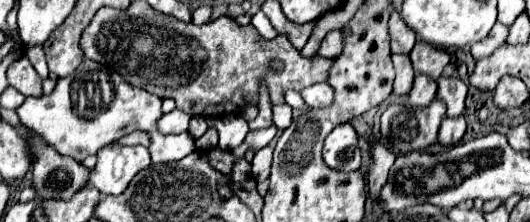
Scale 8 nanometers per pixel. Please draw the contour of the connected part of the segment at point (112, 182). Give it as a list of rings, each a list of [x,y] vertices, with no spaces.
[[[106,145],[98,151],[98,163],[92,169],[90,183],[104,195],[120,195],[132,177],[150,165],[150,153],[142,145]]]

